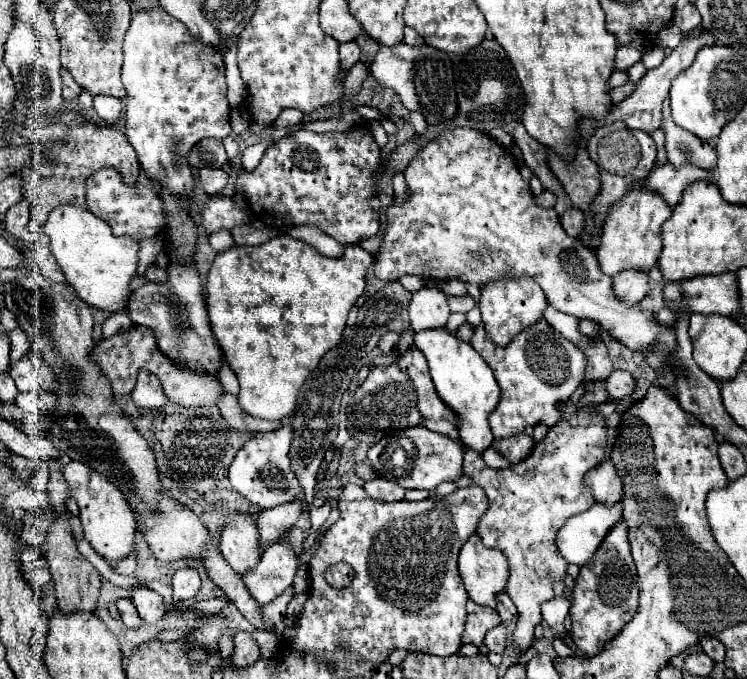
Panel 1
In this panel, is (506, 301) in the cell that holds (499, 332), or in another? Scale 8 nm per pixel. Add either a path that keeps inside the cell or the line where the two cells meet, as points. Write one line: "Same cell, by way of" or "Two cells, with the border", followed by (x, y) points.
Same cell, by way of (496, 332)

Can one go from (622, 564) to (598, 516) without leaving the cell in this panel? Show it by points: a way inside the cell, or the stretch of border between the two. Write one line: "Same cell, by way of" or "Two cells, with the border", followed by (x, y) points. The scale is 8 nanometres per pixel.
Two cells, with the border (580, 567), (583, 567), (592, 559), (598, 547), (604, 541), (605, 536), (615, 527), (615, 524), (623, 520)

